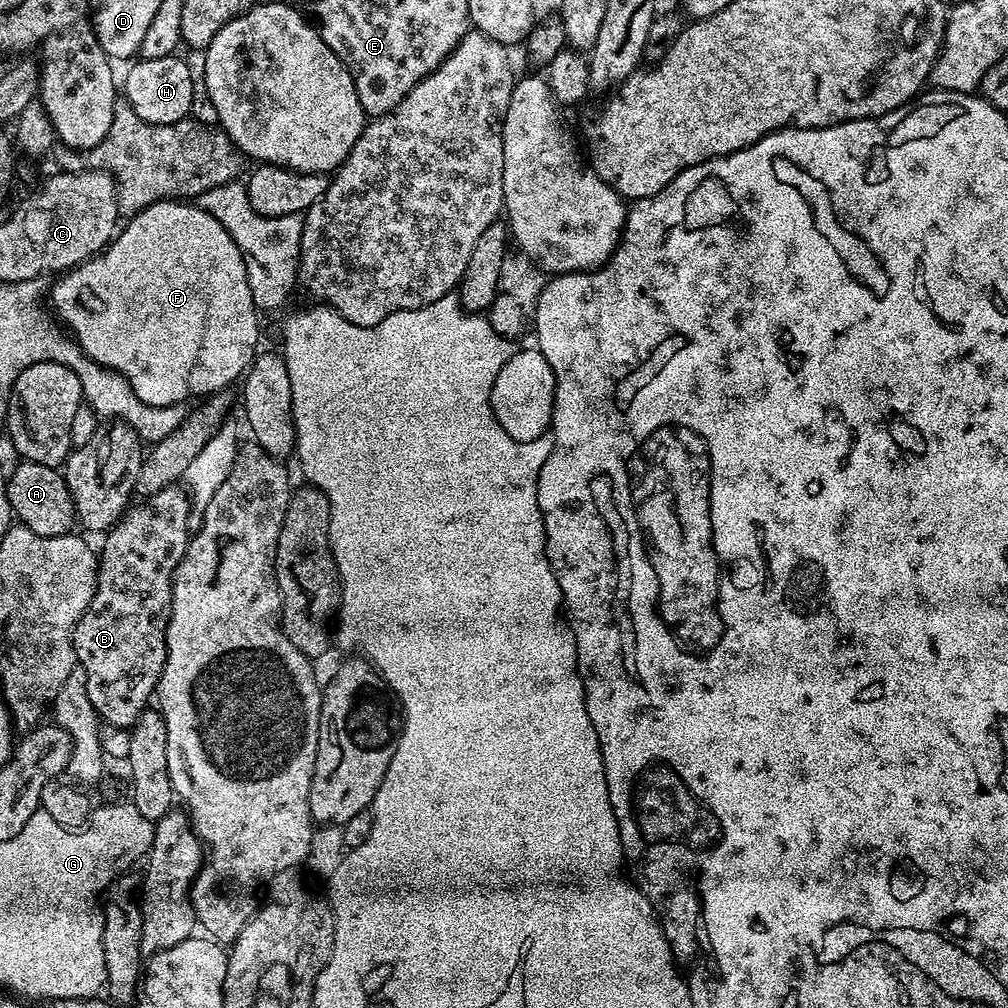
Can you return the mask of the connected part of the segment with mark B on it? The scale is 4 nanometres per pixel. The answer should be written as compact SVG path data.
M171 486L158 490L153 496L147 497L143 502L133 503L131 507L125 511L124 515L116 522L116 527L108 529L103 537L104 549L101 547L98 552L98 571L96 573L96 593L90 602L88 611L82 613L76 621L76 629L72 635L74 642L74 650L76 651L76 662L82 666L82 670L86 670L88 677L86 678L86 690L90 694L90 702L94 706L97 716L105 725L112 725L116 728L131 729L132 724L138 719L142 713L149 707L148 699L153 699L154 693L157 691L160 675L164 669L166 662L166 654L168 647L166 646L166 630L168 629L168 615L172 609L172 576L176 572L178 562L186 554L188 542L190 539L190 531L187 526L187 516L190 514L191 506L189 504L189 493L183 487Z

